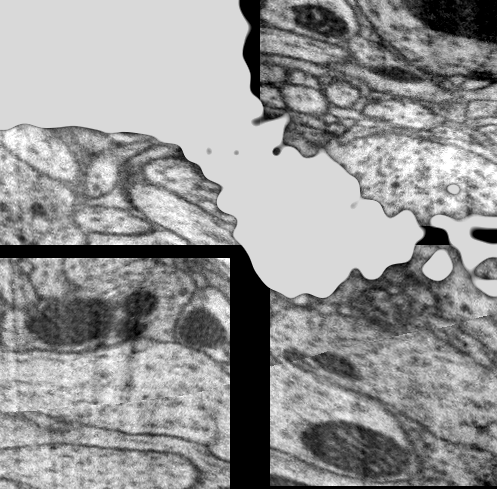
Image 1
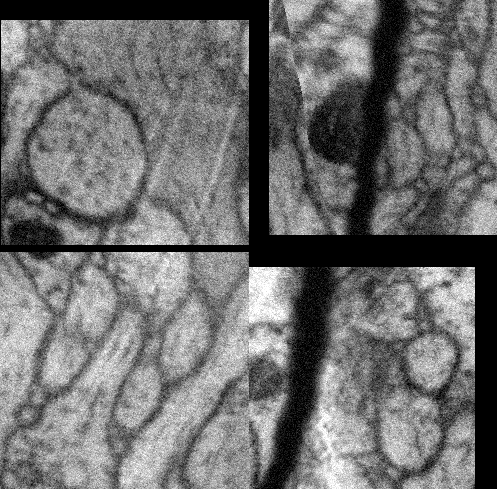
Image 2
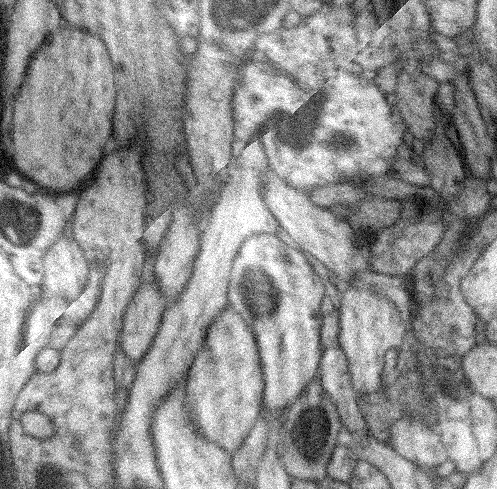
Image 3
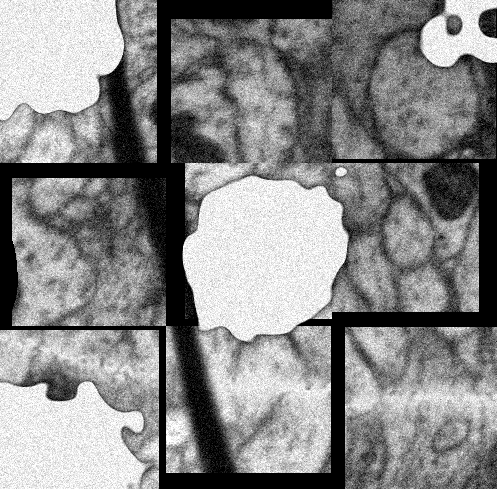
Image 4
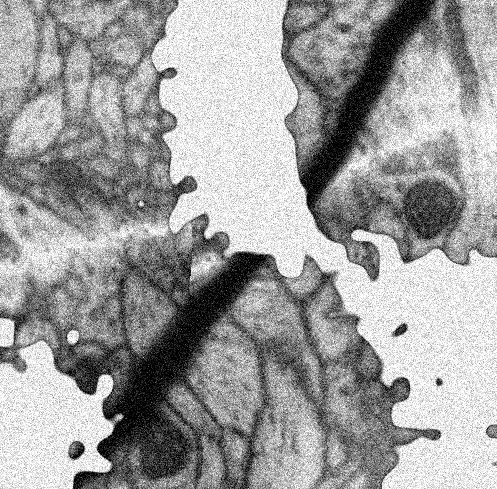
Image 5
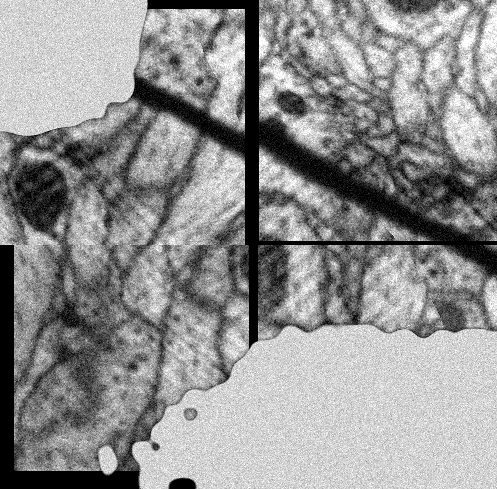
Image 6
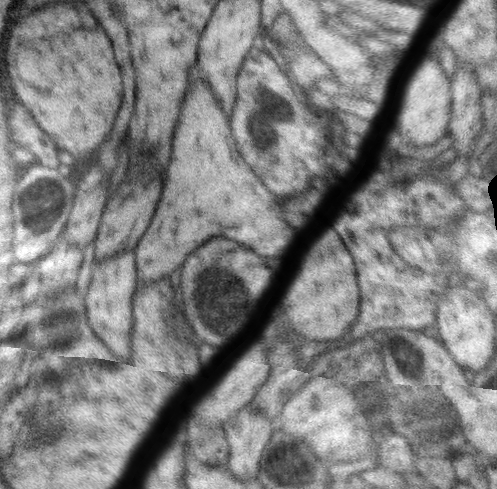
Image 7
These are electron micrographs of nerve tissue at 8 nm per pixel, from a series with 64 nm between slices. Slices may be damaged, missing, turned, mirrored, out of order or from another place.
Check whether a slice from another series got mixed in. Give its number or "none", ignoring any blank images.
1

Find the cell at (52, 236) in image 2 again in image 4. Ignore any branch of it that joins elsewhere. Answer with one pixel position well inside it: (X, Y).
(445, 185)

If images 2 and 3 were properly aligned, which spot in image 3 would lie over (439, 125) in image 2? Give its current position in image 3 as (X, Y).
(479, 158)

